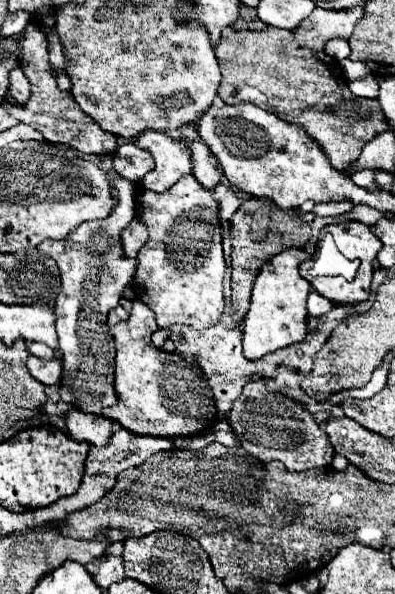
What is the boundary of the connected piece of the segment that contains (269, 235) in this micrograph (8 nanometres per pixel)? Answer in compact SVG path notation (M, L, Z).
M248 197L232 217L232 295L234 315L240 323L250 305L250 291L260 267L276 253L288 247L304 247L310 239L310 225L300 217L298 209L280 209L274 201Z

